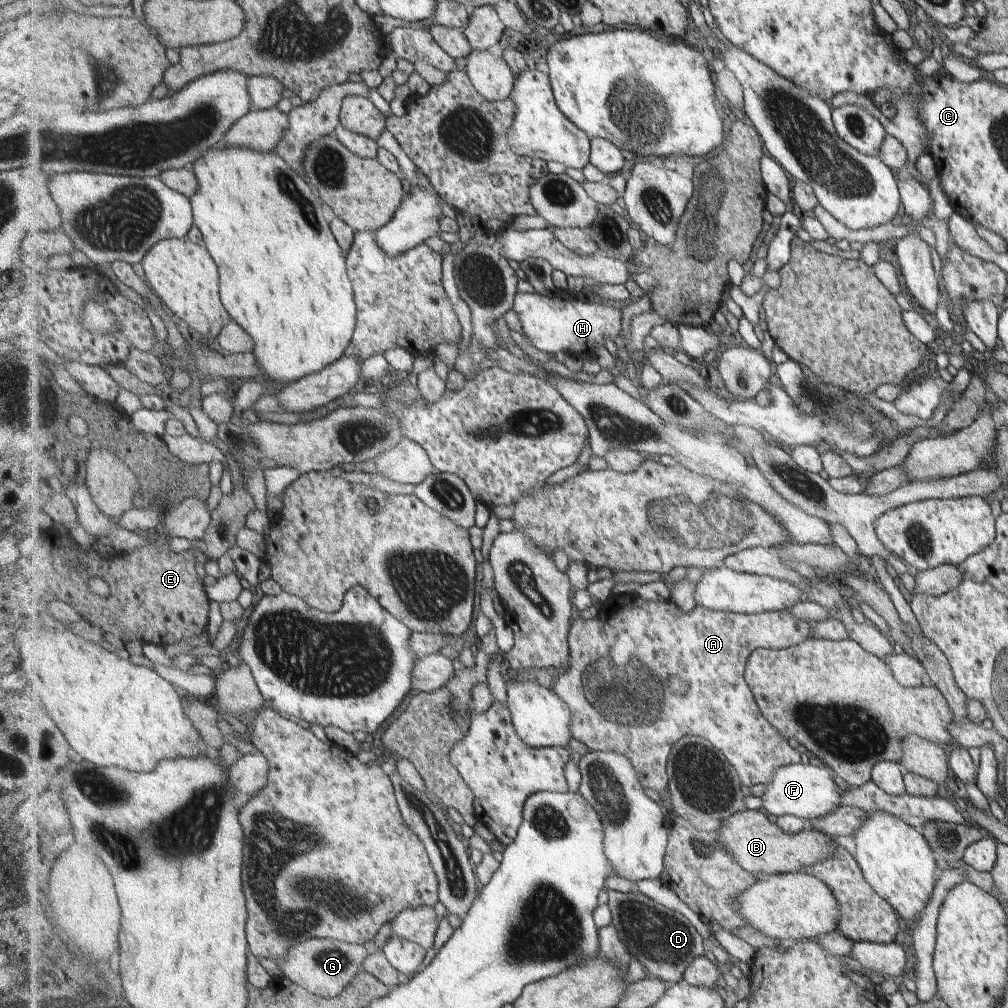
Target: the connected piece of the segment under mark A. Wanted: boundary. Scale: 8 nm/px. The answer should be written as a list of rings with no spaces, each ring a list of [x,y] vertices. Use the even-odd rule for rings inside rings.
[[[617,594],[612,597],[610,602],[602,604],[602,609],[599,614],[593,616],[592,619],[578,618],[573,624],[569,633],[568,639],[570,644],[570,653],[572,656],[572,663],[570,667],[558,678],[554,683],[554,691],[559,698],[565,700],[571,710],[573,710],[573,724],[571,724],[571,734],[573,738],[584,743],[591,751],[603,751],[603,752],[621,752],[623,756],[629,756],[629,760],[637,766],[637,772],[641,774],[641,784],[649,790],[655,790],[660,795],[660,801],[667,803],[669,800],[669,756],[672,755],[673,747],[677,744],[678,740],[681,740],[684,736],[695,735],[709,739],[728,759],[729,762],[737,770],[739,774],[738,779],[743,782],[743,786],[750,788],[756,784],[769,784],[779,768],[789,766],[790,764],[799,764],[801,762],[801,753],[795,749],[795,744],[790,742],[771,724],[765,720],[765,715],[761,712],[760,705],[756,700],[756,696],[753,694],[752,688],[749,686],[746,680],[745,671],[748,666],[748,660],[750,656],[758,648],[765,647],[766,649],[784,649],[791,648],[791,646],[797,646],[797,644],[803,644],[805,640],[809,638],[816,638],[813,636],[814,621],[805,622],[794,616],[787,611],[773,611],[762,612],[761,614],[751,613],[733,613],[731,611],[717,611],[711,608],[705,608],[705,606],[695,606],[695,610],[691,610],[689,614],[683,612],[675,602],[671,599],[665,601],[648,601],[641,598],[636,594]],[[673,676],[681,676],[685,680],[689,680],[689,692],[685,696],[681,696],[679,692],[675,692],[671,688],[671,678]]]

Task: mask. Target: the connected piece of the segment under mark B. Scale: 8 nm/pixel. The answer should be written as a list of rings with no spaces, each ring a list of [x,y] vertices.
[[[759,809],[728,813],[721,830],[721,844],[727,852],[733,852],[737,862],[747,870],[759,876],[766,874],[796,873],[811,868],[814,864],[825,862],[835,854],[837,843],[829,834],[819,832],[817,828],[806,827],[803,831],[793,834],[785,832],[776,822],[771,822],[765,812]]]

